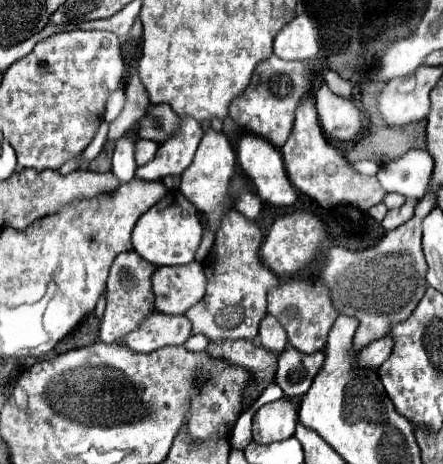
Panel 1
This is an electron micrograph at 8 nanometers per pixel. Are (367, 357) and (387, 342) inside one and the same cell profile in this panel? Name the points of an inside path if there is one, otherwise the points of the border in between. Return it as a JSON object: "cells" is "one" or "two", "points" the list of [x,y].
{"cells":"one","points":[[379,346]]}

